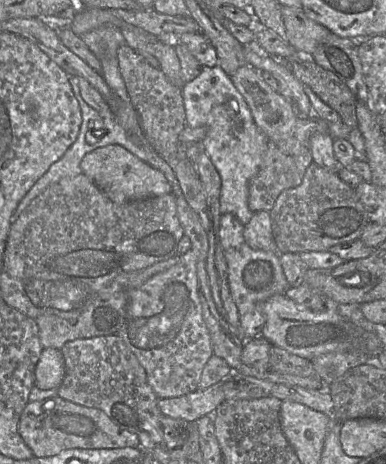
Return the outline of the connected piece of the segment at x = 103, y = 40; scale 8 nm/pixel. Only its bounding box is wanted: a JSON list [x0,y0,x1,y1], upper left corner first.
[80,25,130,102]

